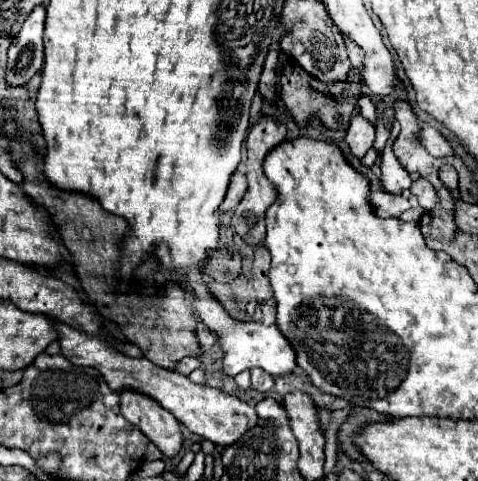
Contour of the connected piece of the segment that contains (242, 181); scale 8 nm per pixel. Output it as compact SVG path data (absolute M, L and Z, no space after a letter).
M237 172L237 174L231 178L231 184L229 184L225 202L221 204L221 212L233 210L233 208L241 202L241 198L245 196L245 192L247 192L247 178L245 178L245 174L239 174L239 172Z

